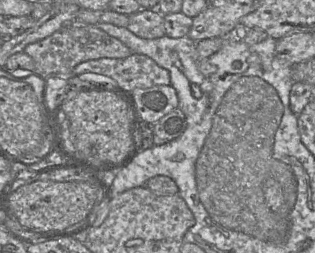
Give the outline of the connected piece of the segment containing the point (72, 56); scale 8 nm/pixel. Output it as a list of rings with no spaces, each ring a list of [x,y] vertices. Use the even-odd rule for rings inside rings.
[[[72,21],[49,35],[31,43],[23,50],[35,63],[35,72],[44,78],[48,76],[68,76],[80,63],[100,58],[127,58],[132,54],[129,47],[108,35],[95,25]]]

